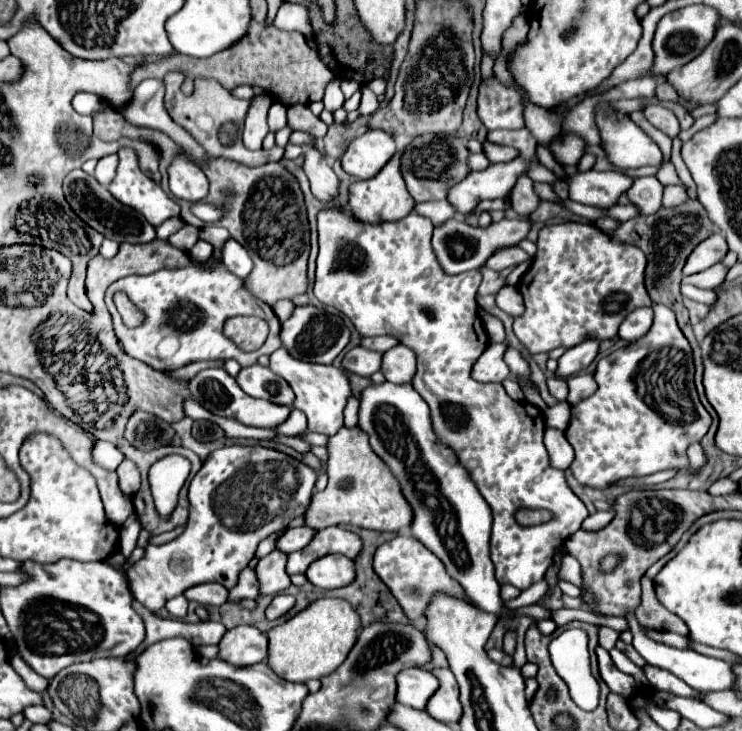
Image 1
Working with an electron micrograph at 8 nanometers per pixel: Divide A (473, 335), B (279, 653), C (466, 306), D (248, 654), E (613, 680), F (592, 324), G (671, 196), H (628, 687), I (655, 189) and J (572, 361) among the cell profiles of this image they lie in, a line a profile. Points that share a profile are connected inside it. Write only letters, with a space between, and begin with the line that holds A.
A C
B
D
E H
F
G
I
J

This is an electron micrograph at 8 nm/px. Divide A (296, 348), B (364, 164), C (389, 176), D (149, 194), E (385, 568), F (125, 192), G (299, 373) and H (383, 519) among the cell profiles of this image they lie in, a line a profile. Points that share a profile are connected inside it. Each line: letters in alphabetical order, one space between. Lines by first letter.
A
B
C
D F
E
G
H

